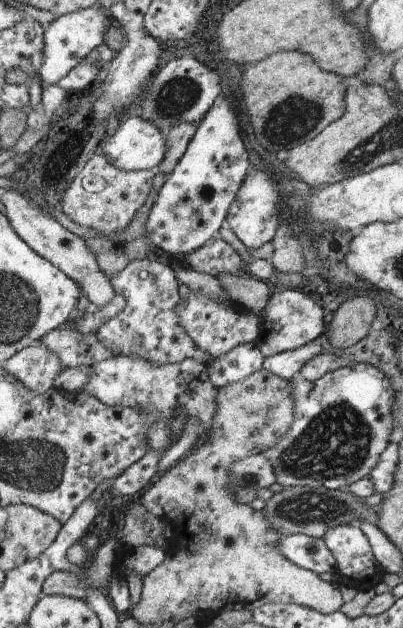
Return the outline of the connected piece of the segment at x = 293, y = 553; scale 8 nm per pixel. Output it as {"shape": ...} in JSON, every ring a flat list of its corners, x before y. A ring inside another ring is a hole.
{"shape":[[288,535,278,540,283,555,295,565,314,571,315,573,336,573,336,559,327,547,324,538,310,535]]}

